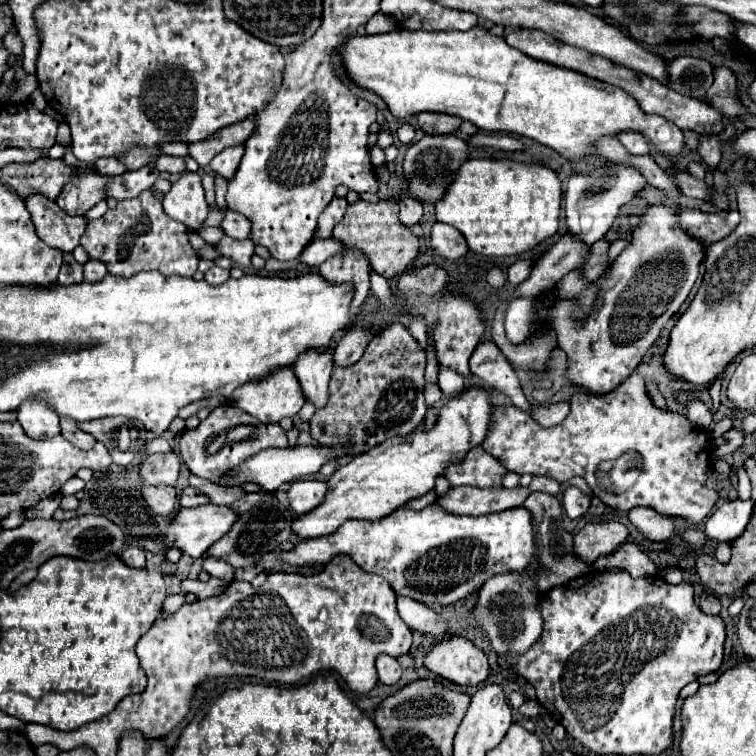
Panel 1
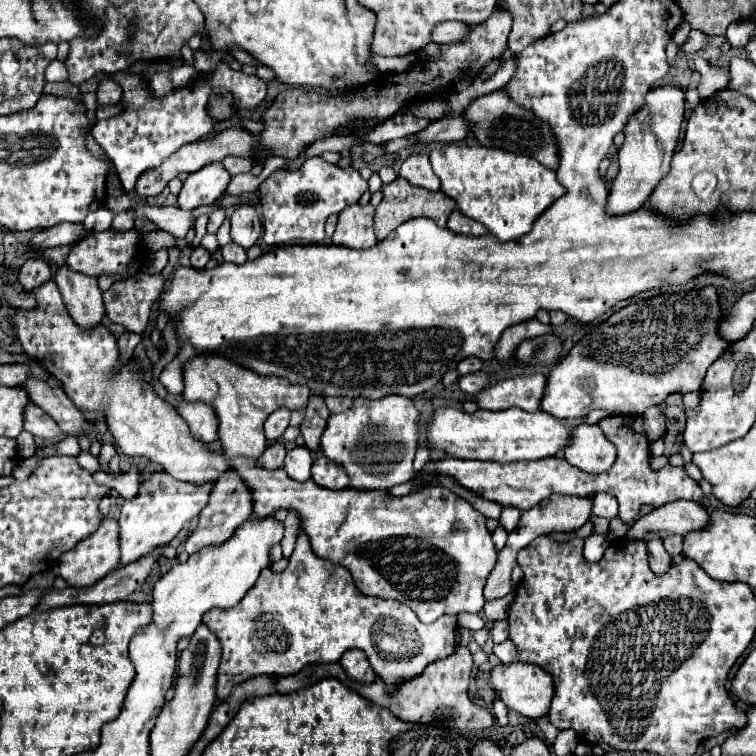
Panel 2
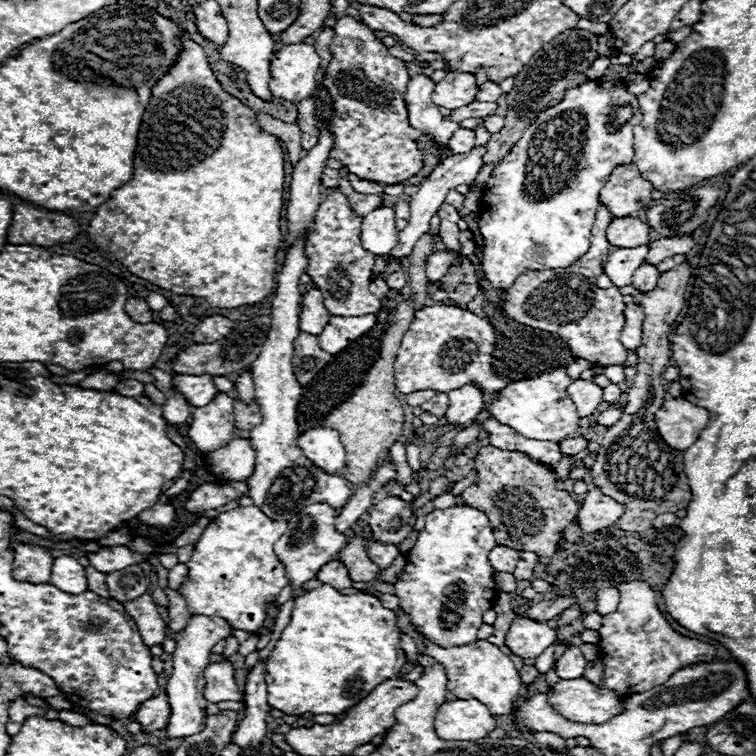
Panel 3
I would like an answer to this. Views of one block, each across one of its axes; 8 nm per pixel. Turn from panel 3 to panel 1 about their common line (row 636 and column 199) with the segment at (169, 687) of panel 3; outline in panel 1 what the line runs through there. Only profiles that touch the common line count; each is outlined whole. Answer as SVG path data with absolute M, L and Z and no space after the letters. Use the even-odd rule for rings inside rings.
M186 172L182 174L170 188L170 192L162 200L164 210L170 218L186 224L190 230L202 226L204 218L210 212L210 206L204 198L204 188L200 174Z

